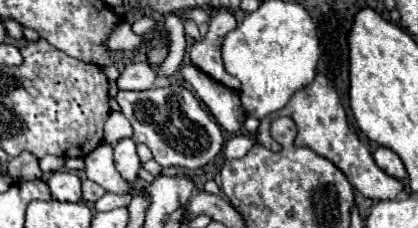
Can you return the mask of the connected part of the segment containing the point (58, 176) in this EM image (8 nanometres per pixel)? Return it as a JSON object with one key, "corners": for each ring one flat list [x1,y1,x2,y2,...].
{"corners":[[54,172,48,178,48,186,54,200,82,202,82,180,74,172]]}

